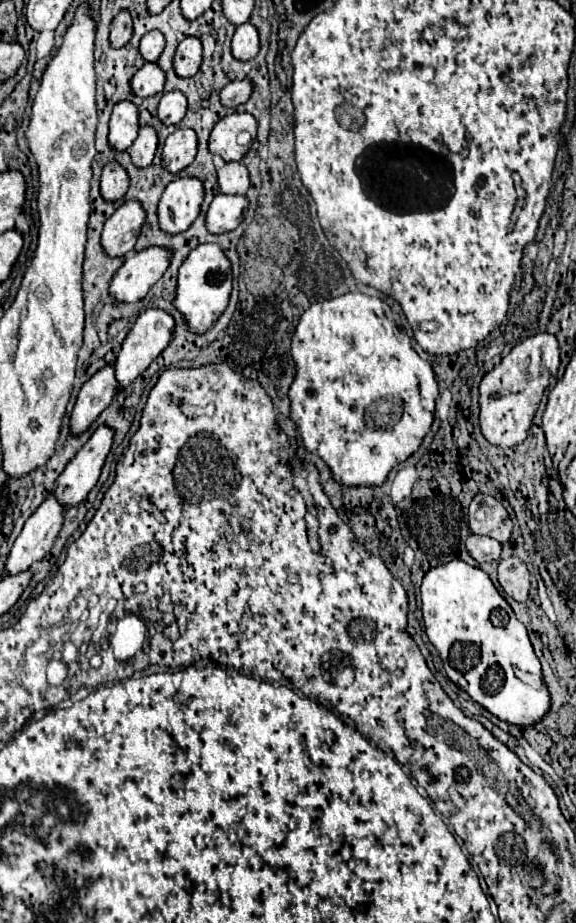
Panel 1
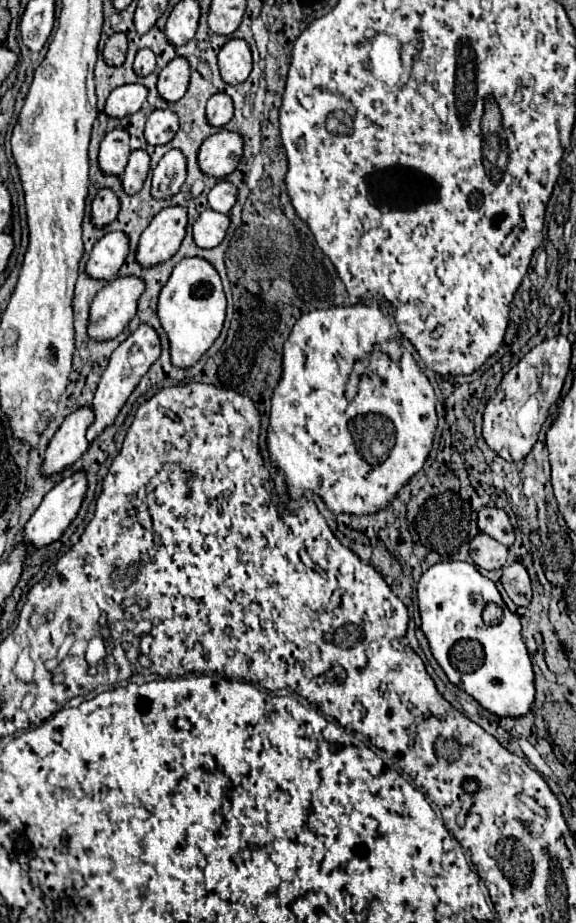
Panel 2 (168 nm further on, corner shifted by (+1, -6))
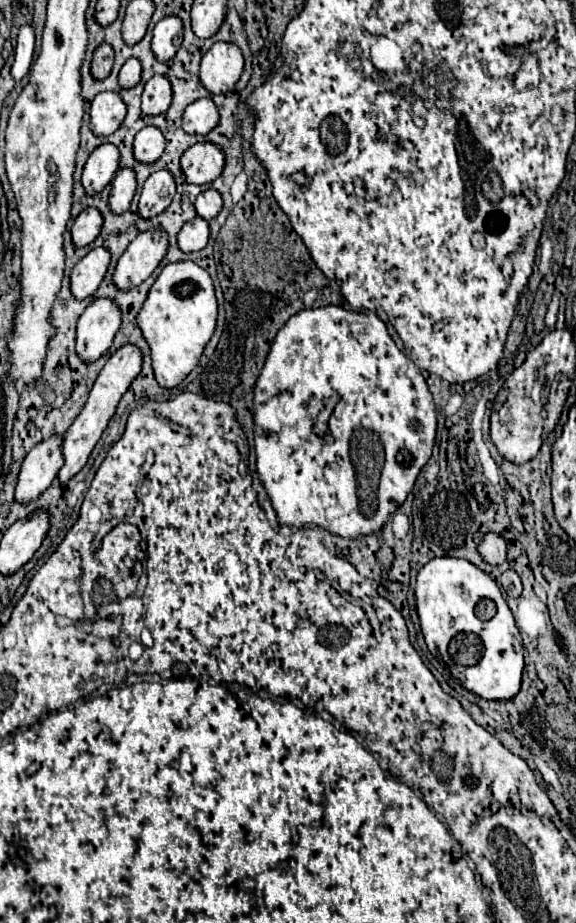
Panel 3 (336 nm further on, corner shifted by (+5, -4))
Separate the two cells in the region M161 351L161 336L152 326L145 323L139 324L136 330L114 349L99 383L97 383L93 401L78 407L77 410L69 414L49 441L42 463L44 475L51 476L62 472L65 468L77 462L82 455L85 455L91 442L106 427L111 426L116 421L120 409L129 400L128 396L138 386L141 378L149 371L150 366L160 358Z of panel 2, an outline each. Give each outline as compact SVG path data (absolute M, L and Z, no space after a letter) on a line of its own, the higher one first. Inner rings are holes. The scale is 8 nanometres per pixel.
M145 323L139 324L136 330L114 349L109 361L107 361L107 367L104 369L99 383L97 383L97 390L95 390L93 401L89 402L95 413L94 423L91 423L86 433L86 439L90 443L106 427L111 426L116 421L120 409L129 400L128 396L138 386L141 378L149 371L150 366L160 358L161 351L161 336L152 326Z
M87 404L78 407L63 420L47 445L42 463L44 475L62 472L85 455L86 449L91 445L86 439L86 433L94 419L94 409L91 404Z

